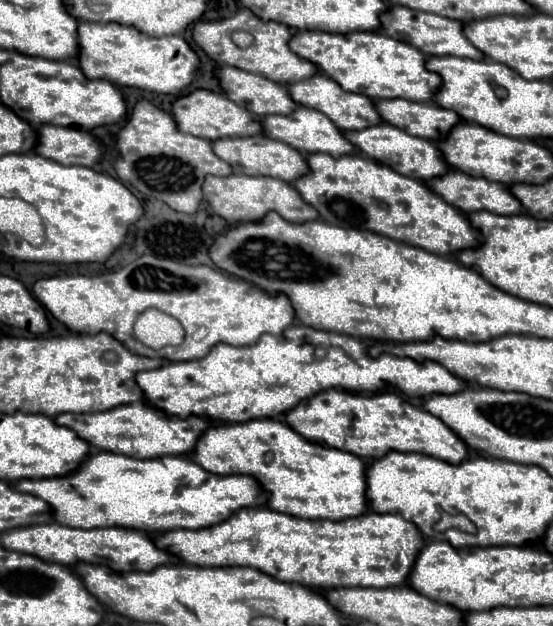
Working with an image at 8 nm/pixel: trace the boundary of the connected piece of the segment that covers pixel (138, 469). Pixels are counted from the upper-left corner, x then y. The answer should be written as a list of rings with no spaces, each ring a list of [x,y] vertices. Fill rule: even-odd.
[[[104,450],[92,452],[82,466],[66,476],[20,480],[16,490],[44,498],[60,524],[76,528],[120,526],[148,534],[214,526],[240,508],[266,502],[266,494],[252,476],[214,476],[186,456],[136,460]]]

